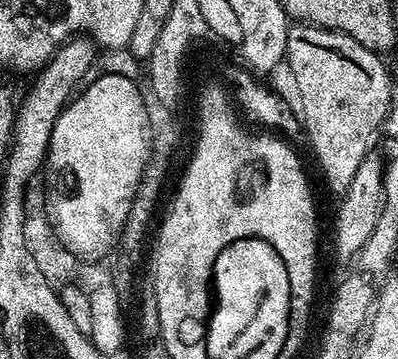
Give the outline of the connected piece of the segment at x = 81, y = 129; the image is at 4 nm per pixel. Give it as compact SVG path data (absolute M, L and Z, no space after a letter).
M127 76L99 77L61 112L51 133L49 152L43 164L45 210L62 243L69 243L69 247L81 251L81 255L101 255L101 251L113 243L121 219L126 219L131 212L137 186L152 153L151 110L135 84Z

